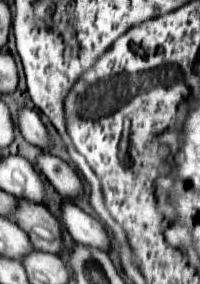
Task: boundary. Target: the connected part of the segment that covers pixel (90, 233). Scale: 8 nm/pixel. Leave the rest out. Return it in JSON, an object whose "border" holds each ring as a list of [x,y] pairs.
{"border":[[[66,198],[62,200],[60,210],[62,210],[64,226],[74,240],[78,240],[82,244],[98,246],[100,250],[108,250],[108,244],[110,244],[108,232],[96,218],[82,212],[74,202],[70,202]]]}

